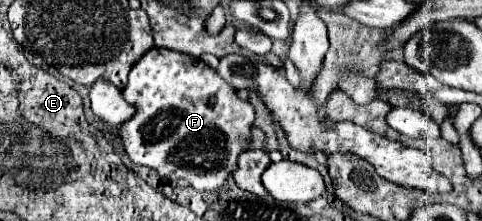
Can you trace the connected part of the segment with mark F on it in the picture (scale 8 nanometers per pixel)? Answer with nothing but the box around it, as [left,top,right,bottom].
[119,47,255,191]

